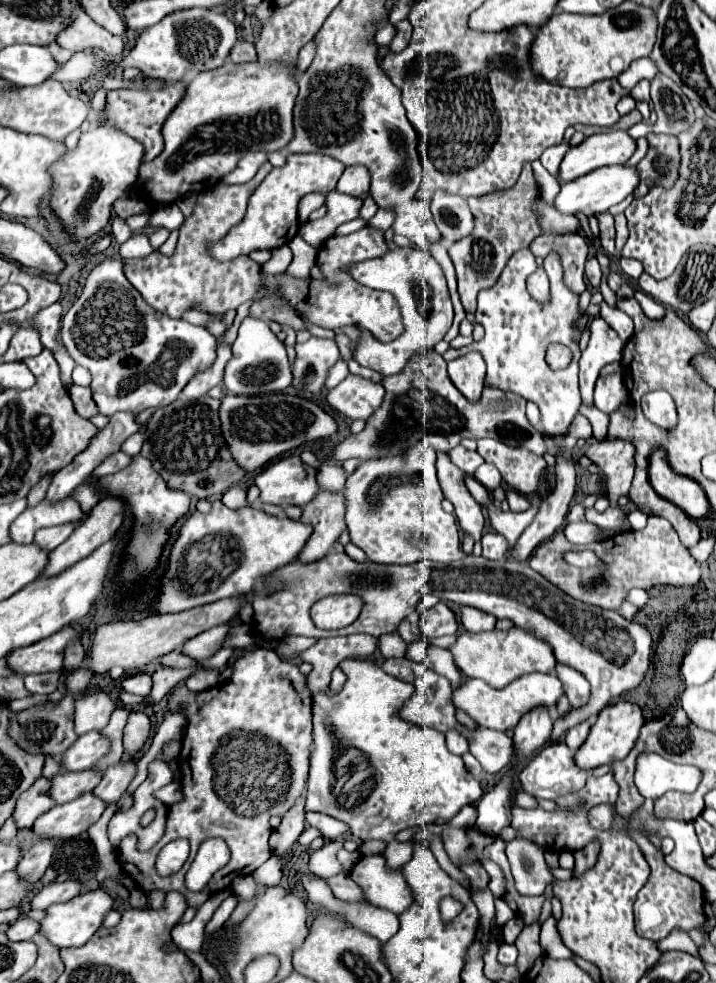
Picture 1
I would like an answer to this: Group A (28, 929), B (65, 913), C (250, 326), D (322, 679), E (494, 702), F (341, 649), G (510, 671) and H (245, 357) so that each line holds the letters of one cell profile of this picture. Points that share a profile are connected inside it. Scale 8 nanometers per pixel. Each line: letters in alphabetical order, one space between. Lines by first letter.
A
B
C H
D F
E
G

